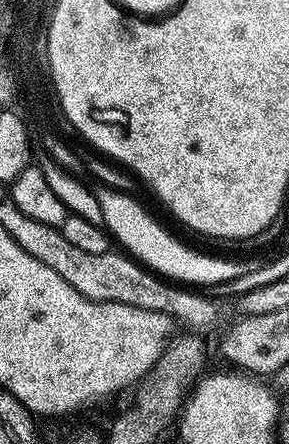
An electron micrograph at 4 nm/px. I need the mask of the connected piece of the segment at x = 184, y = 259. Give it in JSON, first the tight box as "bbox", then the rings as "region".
{"bbox":[99,189,241,287],"region":[[[101,189],[99,211],[103,211],[104,228],[110,238],[116,244],[118,241],[122,245],[118,246],[128,256],[162,278],[172,279],[189,287],[204,287],[222,284],[241,276],[241,269],[237,269],[237,265],[221,265],[221,261],[209,261],[206,257],[197,257],[197,253],[189,253],[181,249],[181,245],[169,241],[169,237],[165,237],[165,233],[161,233],[161,229],[157,229],[157,225],[153,225],[153,221],[149,221],[149,217],[145,217],[145,213],[137,209],[137,205],[133,205],[133,201],[125,201],[125,197],[117,197],[117,193],[105,193],[105,189]]]}

